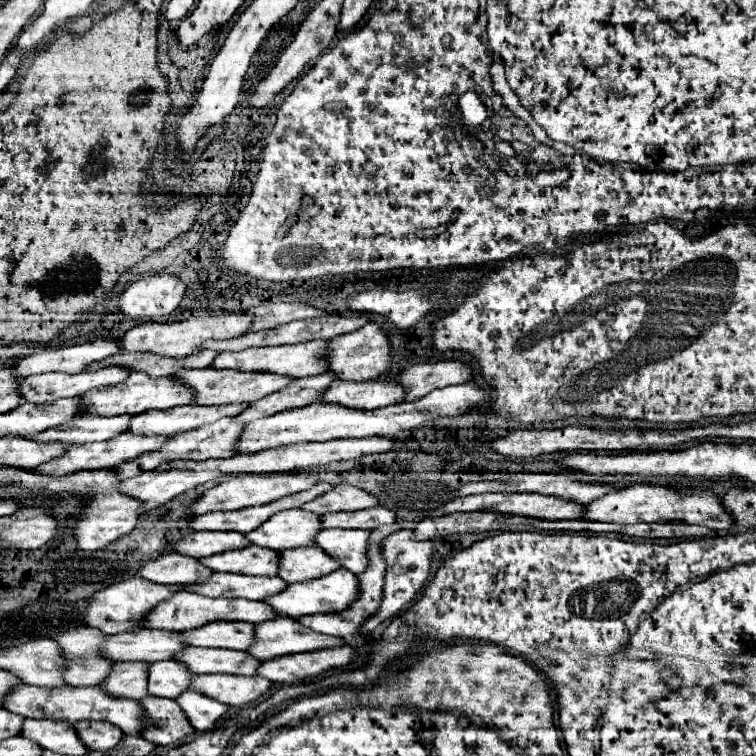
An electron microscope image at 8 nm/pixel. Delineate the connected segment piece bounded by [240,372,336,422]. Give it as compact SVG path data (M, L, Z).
M334 372L318 374L318 376L308 376L292 382L280 392L274 392L258 402L252 402L242 414L242 422L254 422L264 416L272 416L276 412L288 410L288 408L298 408L298 406L308 406L310 402L320 402L322 400L322 390L334 382Z

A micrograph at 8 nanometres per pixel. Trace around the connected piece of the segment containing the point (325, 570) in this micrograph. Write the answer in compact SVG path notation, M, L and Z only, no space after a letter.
M302 546L280 552L278 576L292 584L322 578L338 568L338 562L334 562L334 558L330 558L324 550L318 550L318 546Z

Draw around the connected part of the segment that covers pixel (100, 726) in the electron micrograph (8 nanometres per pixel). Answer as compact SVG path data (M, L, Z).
M82 720L82 722L76 722L74 728L76 728L80 740L90 750L98 750L98 752L114 750L114 746L118 746L118 742L124 738L122 730L118 730L118 726L114 726L110 722Z

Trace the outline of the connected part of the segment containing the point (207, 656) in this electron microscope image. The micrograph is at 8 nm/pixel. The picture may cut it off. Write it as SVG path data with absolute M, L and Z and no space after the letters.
M188 646L174 656L188 666L192 674L240 674L254 676L262 660L240 650L222 648L196 648Z

